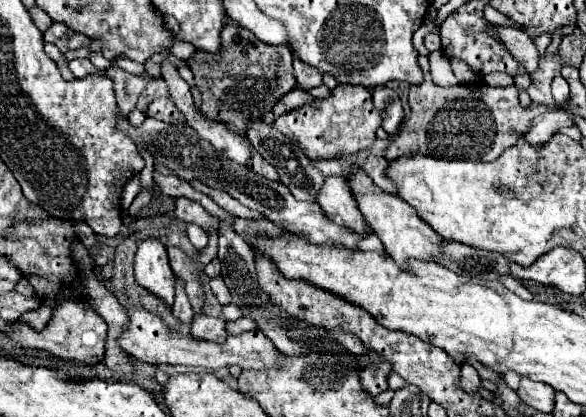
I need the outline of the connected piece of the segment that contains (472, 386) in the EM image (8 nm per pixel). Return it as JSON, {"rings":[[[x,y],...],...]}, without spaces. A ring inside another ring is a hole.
{"rings":[[[468,363],[462,365],[462,377],[460,377],[460,385],[466,393],[476,393],[480,389],[480,377],[476,373],[474,367],[470,367]]]}

